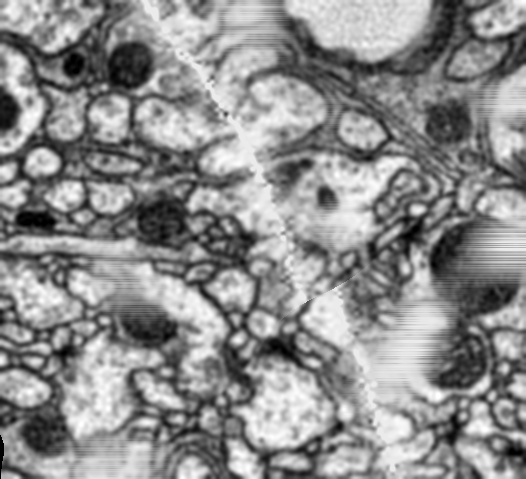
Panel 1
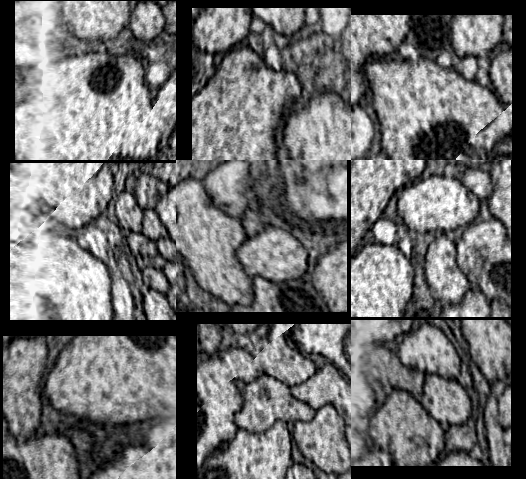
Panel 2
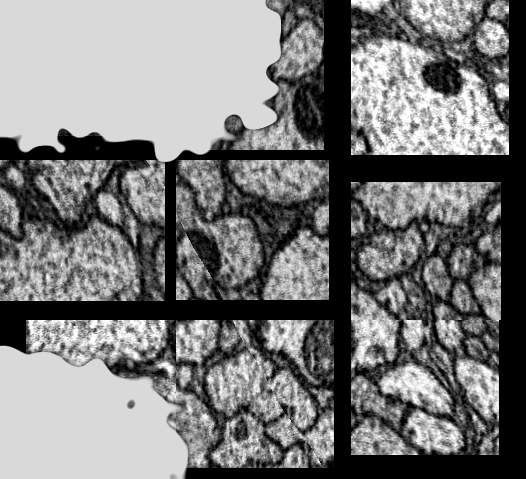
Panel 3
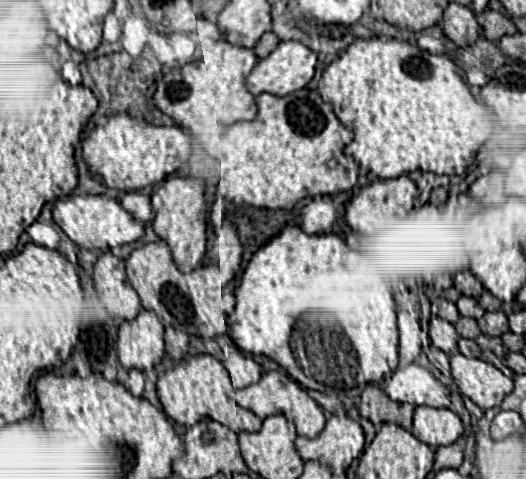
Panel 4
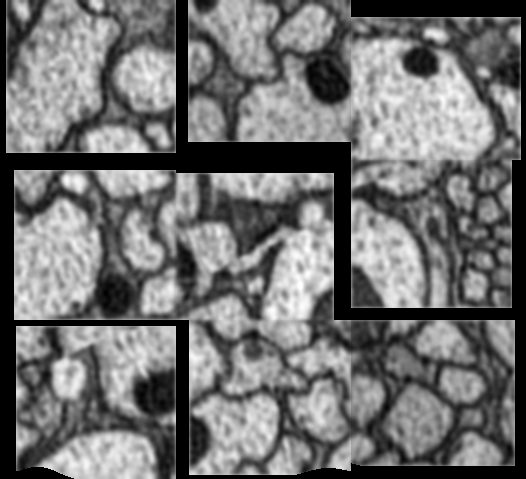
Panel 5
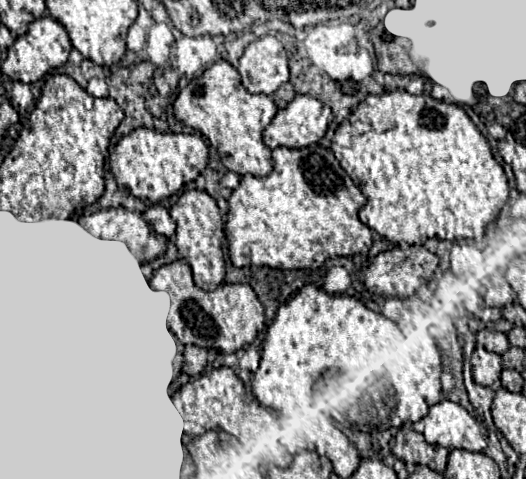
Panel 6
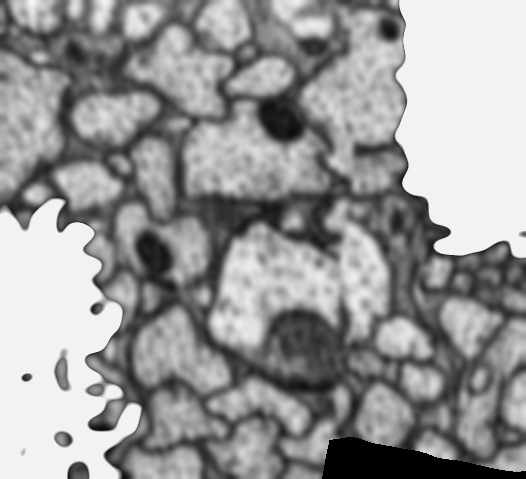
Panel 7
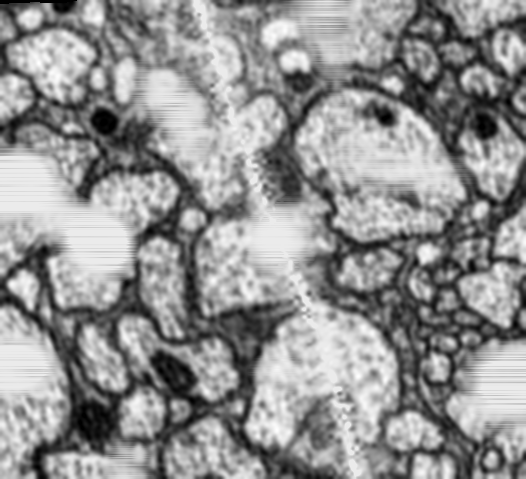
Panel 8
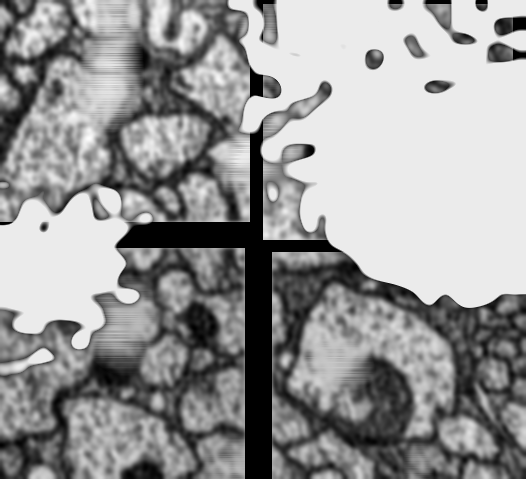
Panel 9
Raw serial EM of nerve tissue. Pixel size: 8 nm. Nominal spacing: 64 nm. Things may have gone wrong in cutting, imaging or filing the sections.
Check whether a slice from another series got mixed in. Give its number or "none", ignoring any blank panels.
1

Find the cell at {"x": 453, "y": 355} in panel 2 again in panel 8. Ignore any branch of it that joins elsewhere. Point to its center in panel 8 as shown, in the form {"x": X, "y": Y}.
{"x": 407, "y": 431}

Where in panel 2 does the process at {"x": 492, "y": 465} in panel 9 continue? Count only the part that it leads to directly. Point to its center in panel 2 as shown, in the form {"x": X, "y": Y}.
{"x": 446, "y": 401}

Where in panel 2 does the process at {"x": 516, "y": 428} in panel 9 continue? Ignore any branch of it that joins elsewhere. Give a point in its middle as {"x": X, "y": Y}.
{"x": 495, "y": 347}

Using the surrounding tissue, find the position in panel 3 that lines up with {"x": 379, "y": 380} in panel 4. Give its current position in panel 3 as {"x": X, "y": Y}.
{"x": 371, "y": 372}

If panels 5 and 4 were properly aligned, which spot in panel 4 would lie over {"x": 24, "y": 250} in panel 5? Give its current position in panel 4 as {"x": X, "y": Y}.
{"x": 3, "y": 293}

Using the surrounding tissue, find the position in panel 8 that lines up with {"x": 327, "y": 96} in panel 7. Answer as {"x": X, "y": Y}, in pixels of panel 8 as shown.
{"x": 318, "y": 144}

